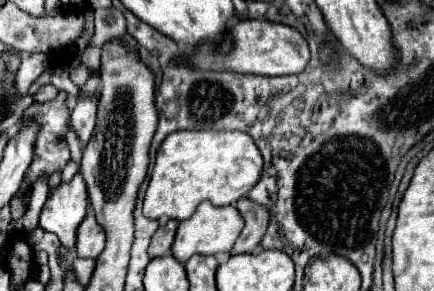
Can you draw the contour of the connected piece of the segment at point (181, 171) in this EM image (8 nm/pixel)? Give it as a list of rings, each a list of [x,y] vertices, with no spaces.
[[[177,131],[177,133],[171,133],[167,135],[167,139],[161,143],[157,151],[155,169],[151,173],[151,181],[145,193],[145,201],[143,201],[143,215],[149,219],[169,217],[175,221],[183,221],[193,215],[193,211],[197,209],[201,201],[211,201],[217,207],[231,205],[237,199],[241,199],[245,191],[225,185],[227,177],[237,173],[237,166],[252,166],[252,164],[263,173],[263,157],[247,133],[241,133],[241,131],[219,131],[219,133],[217,131]]]

